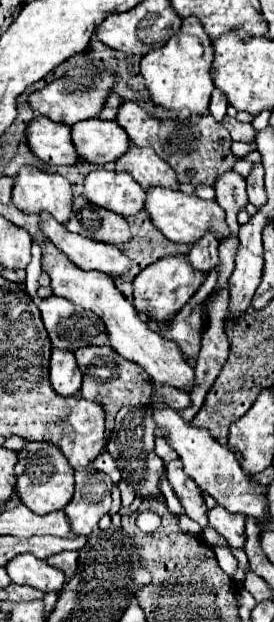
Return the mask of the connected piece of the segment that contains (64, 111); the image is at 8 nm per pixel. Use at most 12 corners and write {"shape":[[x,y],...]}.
{"shape":[[102,67],[72,69],[30,93],[56,123],[98,117],[114,85]]}

